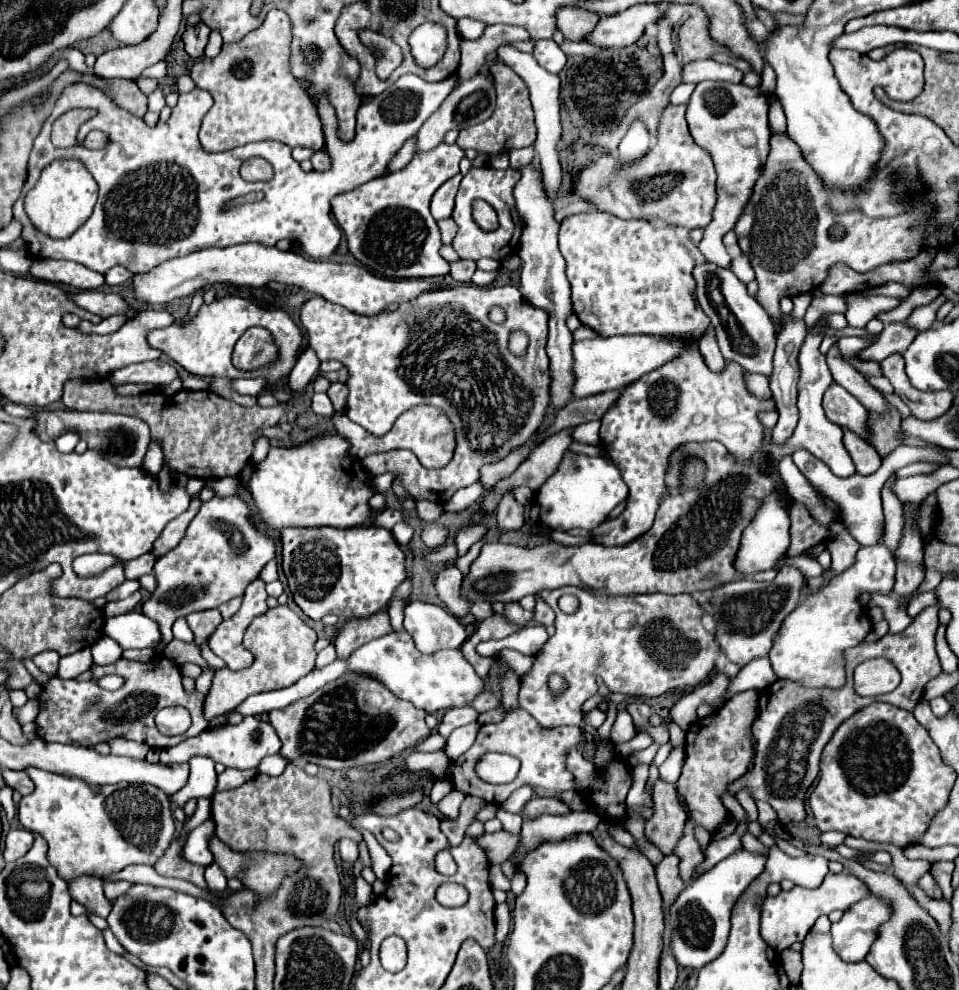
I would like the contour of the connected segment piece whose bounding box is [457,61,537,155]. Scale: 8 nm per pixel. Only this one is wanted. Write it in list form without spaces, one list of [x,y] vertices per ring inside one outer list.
[[[495,63],[489,69],[493,81],[495,81],[495,89],[497,89],[497,107],[495,107],[495,115],[491,115],[487,121],[477,123],[473,127],[467,127],[459,133],[457,145],[461,149],[477,149],[479,153],[485,155],[493,155],[493,153],[501,153],[501,151],[511,151],[515,147],[531,147],[535,143],[535,121],[533,121],[533,109],[531,109],[531,101],[529,101],[529,89],[525,85],[525,81],[511,71],[511,67],[507,67],[505,63]]]

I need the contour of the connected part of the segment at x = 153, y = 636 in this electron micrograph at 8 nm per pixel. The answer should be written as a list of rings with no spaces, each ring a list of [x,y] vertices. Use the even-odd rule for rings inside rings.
[[[129,611],[129,613],[123,613],[123,615],[117,615],[117,617],[111,617],[111,619],[105,619],[105,627],[103,627],[103,633],[111,639],[115,639],[123,649],[155,649],[157,653],[163,653],[159,651],[159,639],[161,639],[161,631],[159,631],[159,625],[149,619],[147,615],[143,613],[137,613],[137,611]]]

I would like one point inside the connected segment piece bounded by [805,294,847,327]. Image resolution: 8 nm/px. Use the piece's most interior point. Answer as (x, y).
(819, 306)

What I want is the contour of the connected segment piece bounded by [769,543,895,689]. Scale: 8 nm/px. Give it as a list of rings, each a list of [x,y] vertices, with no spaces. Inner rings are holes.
[[[877,543],[873,547],[861,547],[853,567],[837,575],[821,593],[813,593],[791,615],[785,617],[779,633],[773,639],[769,661],[777,679],[795,681],[805,687],[831,687],[839,689],[845,679],[845,651],[863,643],[872,629],[868,612],[861,603],[861,593],[885,593],[889,595],[895,585],[895,559],[891,551]]]

